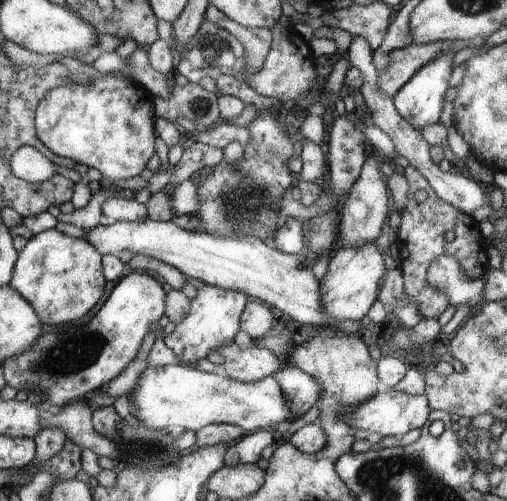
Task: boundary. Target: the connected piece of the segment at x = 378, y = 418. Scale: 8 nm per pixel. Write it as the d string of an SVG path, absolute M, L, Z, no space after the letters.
M381 388L378 394L374 394L374 398L369 398L366 402L358 404L354 410L350 410L350 414L346 414L346 418L350 418L350 423L357 430L368 430L368 432L376 432L382 436L402 437L406 432L421 428L429 421L430 406L428 406L426 394L411 395L404 394L392 390L392 388Z

